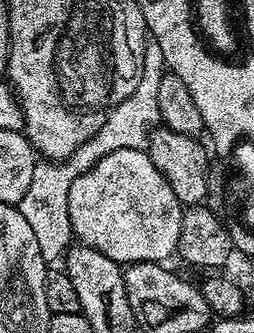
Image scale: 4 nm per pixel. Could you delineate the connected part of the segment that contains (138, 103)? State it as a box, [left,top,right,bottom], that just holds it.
[17,40,165,264]

